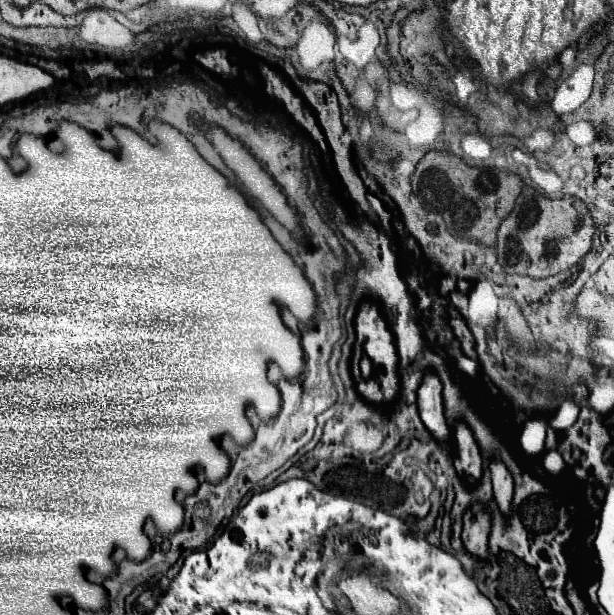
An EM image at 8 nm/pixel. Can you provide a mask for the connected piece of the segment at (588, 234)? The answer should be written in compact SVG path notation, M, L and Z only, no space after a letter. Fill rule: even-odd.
M526 186L516 198L514 210L498 230L498 264L508 274L548 278L578 264L578 260L590 252L592 236L594 222L590 218L590 210L582 200L572 196L548 200L534 188Z

